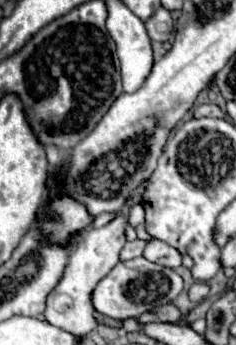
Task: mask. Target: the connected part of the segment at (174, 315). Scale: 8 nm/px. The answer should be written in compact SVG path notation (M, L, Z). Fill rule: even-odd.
M167 304L167 306L159 306L159 310L153 310L153 312L147 312L147 314L141 314L137 318L139 324L149 324L149 322L179 322L181 320L181 312L173 306L173 304Z

